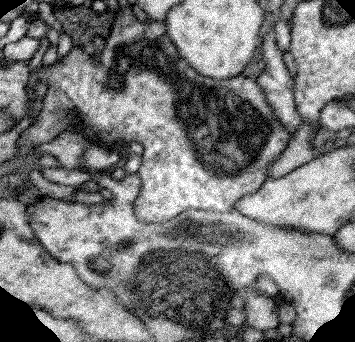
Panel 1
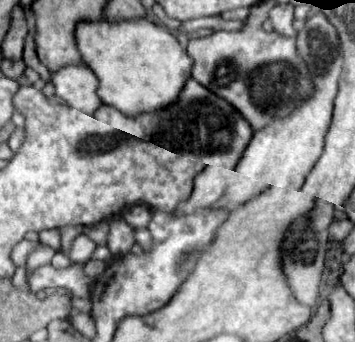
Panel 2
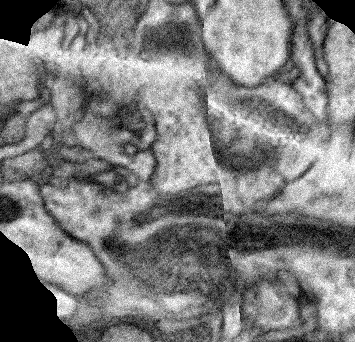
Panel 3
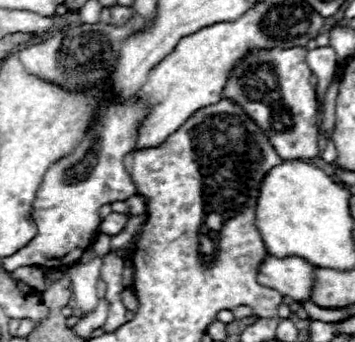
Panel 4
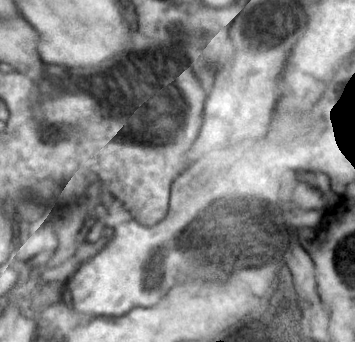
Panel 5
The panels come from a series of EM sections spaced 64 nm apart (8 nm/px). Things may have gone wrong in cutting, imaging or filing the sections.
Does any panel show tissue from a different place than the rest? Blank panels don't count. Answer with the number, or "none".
none

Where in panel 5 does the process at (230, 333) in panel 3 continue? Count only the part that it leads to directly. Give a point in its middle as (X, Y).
(298, 261)

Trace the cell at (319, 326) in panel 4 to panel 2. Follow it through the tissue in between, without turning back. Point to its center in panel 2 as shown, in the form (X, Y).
(13, 70)

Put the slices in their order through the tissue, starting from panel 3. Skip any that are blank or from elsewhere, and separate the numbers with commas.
3, 1, 5, 4, 2

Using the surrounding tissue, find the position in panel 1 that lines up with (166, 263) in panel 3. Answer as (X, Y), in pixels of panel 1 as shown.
(150, 288)

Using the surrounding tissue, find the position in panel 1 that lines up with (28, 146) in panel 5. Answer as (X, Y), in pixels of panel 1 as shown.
(93, 80)

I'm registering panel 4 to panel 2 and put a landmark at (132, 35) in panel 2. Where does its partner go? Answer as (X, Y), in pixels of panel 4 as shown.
(327, 206)

